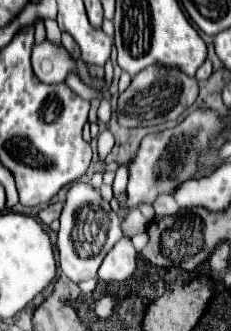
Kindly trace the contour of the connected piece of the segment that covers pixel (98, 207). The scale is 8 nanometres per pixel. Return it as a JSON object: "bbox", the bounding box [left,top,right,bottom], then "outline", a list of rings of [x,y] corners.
{"bbox":[57,182,121,284],"outline":[[[75,182],[67,192],[65,208],[59,220],[61,220],[61,228],[57,236],[57,250],[59,250],[59,266],[63,274],[71,278],[75,284],[89,278],[97,278],[97,270],[103,258],[121,238],[117,214],[111,210],[109,202],[105,202],[89,184]]]}

